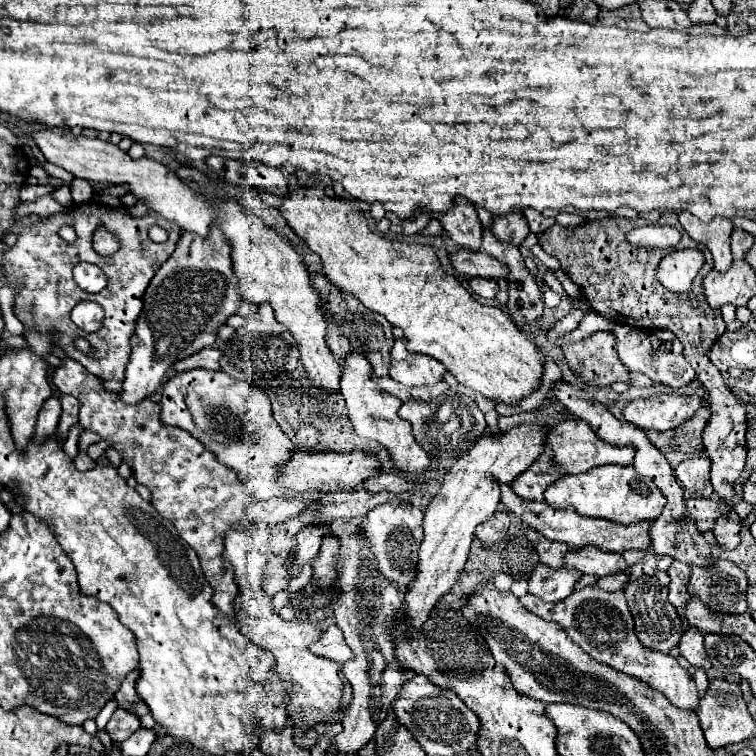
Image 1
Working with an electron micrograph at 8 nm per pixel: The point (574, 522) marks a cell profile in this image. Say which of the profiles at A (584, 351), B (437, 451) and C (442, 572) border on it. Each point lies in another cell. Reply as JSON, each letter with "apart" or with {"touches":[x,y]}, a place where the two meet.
{"A":"apart","B":"apart","C":{"touches":[500,491]}}

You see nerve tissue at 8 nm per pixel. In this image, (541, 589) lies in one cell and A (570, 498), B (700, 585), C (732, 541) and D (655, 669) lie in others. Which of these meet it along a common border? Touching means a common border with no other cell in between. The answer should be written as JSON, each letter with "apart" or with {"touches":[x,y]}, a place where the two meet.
{"A":"apart","B":"apart","C":"apart","D":{"touches":[550,601]}}

